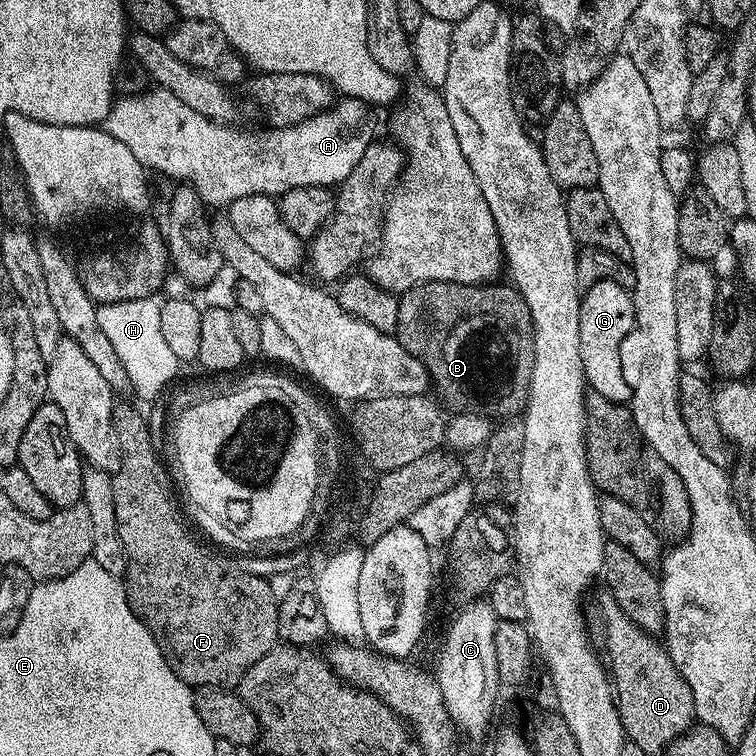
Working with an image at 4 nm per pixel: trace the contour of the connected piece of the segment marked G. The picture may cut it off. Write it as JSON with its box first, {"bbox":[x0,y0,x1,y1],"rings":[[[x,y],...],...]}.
{"bbox":[578,282,636,405],"rings":[[[594,282],[594,286],[583,289],[578,322],[580,357],[584,367],[584,379],[593,393],[602,395],[610,402],[627,405],[632,398],[630,386],[622,375],[622,342],[636,324],[634,302],[629,289],[618,286],[618,282]]]}

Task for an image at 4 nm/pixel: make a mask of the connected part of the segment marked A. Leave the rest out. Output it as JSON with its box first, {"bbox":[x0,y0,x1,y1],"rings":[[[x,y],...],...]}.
{"bbox":[102,86,377,206],"rings":[[[159,86],[149,87],[147,92],[140,92],[136,96],[121,95],[119,99],[113,103],[108,117],[102,121],[104,131],[109,132],[114,138],[118,138],[118,142],[122,142],[122,146],[130,149],[130,154],[134,154],[134,158],[138,158],[138,162],[144,165],[145,169],[151,170],[153,173],[161,172],[164,176],[169,176],[172,180],[180,180],[187,187],[192,188],[200,197],[204,199],[205,205],[221,204],[227,206],[234,203],[238,198],[246,198],[250,194],[258,194],[259,196],[279,197],[280,193],[297,188],[298,186],[339,186],[343,181],[350,177],[354,166],[362,159],[362,154],[366,153],[366,148],[377,139],[376,134],[376,112],[377,109],[373,105],[362,102],[361,100],[350,100],[340,98],[333,103],[332,107],[326,112],[320,112],[314,118],[304,120],[300,124],[293,124],[291,128],[272,128],[268,132],[235,132],[232,126],[224,122],[208,120],[202,114],[198,114],[198,110],[190,110],[190,106],[186,106],[186,102],[182,102],[182,98],[178,98],[174,94],[170,94],[170,90]]]}

